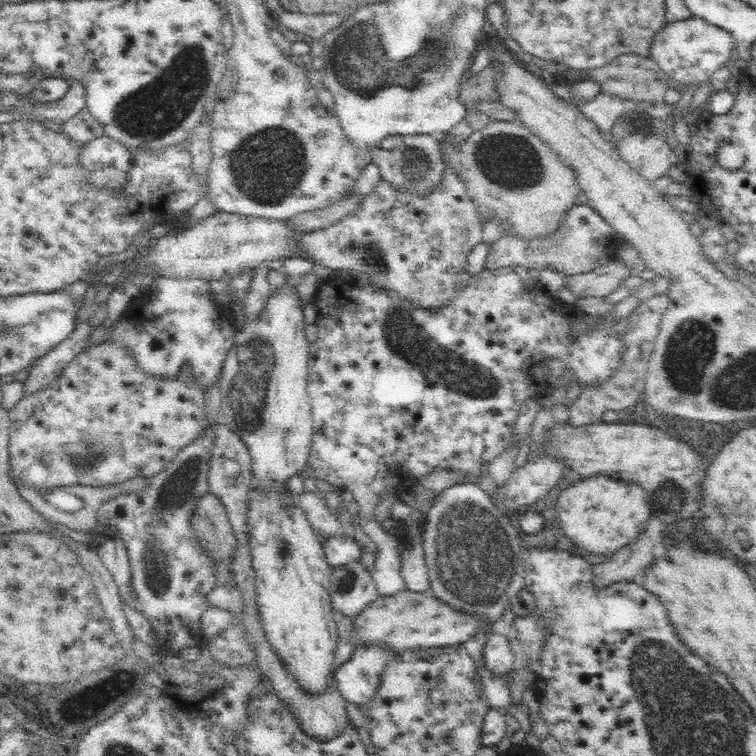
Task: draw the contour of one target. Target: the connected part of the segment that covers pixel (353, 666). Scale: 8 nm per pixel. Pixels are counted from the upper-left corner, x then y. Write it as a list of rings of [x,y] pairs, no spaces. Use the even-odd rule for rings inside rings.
[[[369,647],[354,652],[350,660],[337,668],[334,689],[348,704],[360,707],[378,691],[386,654]]]

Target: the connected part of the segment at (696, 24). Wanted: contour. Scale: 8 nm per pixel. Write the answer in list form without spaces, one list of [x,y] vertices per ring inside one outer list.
[[[691,16],[676,22],[666,21],[652,37],[646,57],[664,71],[671,83],[686,86],[691,91],[702,82],[710,81],[712,75],[724,67],[734,48],[733,38],[726,30]]]

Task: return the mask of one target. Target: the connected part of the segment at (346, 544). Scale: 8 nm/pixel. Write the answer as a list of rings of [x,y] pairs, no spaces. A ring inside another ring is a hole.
[[[342,534],[330,536],[328,542],[321,547],[331,570],[366,559],[363,547],[354,538]]]

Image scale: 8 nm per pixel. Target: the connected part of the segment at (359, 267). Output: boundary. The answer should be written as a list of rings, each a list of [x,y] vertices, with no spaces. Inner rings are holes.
[[[446,172],[444,184],[438,192],[424,200],[410,195],[398,195],[389,184],[379,182],[374,192],[366,193],[360,210],[342,222],[324,230],[312,231],[304,236],[304,250],[317,266],[354,274],[368,282],[382,284],[396,290],[400,296],[410,296],[418,304],[445,303],[453,290],[463,285],[470,274],[464,272],[469,252],[481,242],[483,226],[476,216],[472,201],[468,200],[464,182],[455,174]]]

